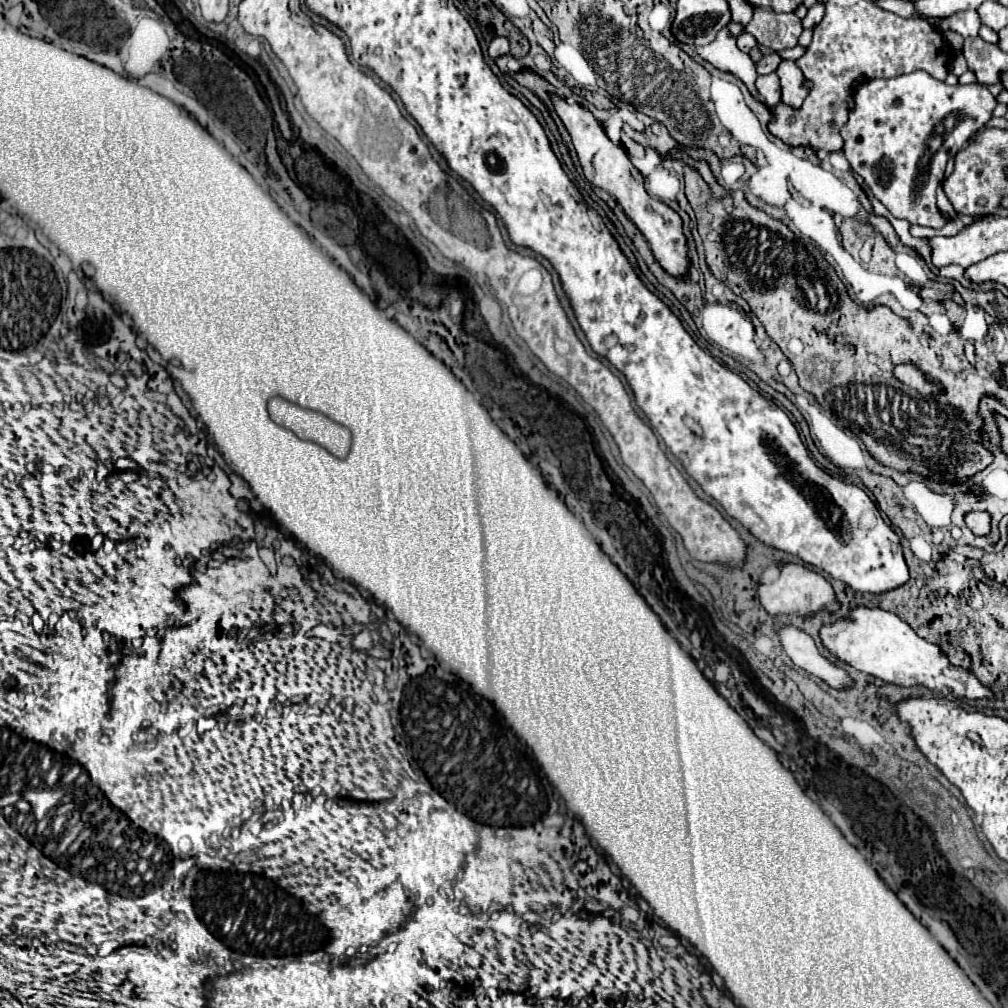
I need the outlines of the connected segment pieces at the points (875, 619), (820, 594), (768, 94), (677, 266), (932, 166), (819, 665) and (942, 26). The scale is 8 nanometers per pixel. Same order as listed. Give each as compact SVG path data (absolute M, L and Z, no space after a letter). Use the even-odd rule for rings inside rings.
M853 606L845 618L835 620L833 624L823 624L819 630L819 638L833 656L847 662L855 670L861 670L885 682L907 688L927 686L935 692L953 690L955 696L967 698L993 698L989 688L981 686L969 670L961 666L951 666L949 660L941 654L939 646L919 638L907 622L903 622L897 614L889 610Z
M785 562L779 564L779 578L771 584L759 584L757 586L757 594L761 600L761 606L771 614L781 614L781 612L797 612L803 616L809 616L821 608L829 608L829 610L837 610L839 606L833 600L833 588L831 584L819 576L817 572L805 568L803 564L797 562Z
M775 74L759 76L755 86L757 86L759 96L763 98L763 104L767 108L773 108L773 106L777 106L781 102L781 86L779 86L779 80L777 80Z
M551 96L553 104L555 104L555 112L557 116L563 120L571 140L573 140L573 146L577 150L577 156L579 156L579 162L581 162L581 168L585 172L585 178L607 190L623 208L623 212L629 216L629 220L639 228L639 232L645 236L645 240L649 242L657 262L663 266L663 270L671 276L681 276L681 278L687 278L687 272L689 272L689 248L687 248L687 240L685 240L685 234L683 234L683 220L681 216L669 208L665 202L661 200L655 200L647 194L645 190L645 178L643 174L629 162L627 154L623 148L615 146L603 126L595 120L595 116L581 108L579 104L569 104L567 100L559 98L559 96Z
M911 72L887 80L867 80L855 92L855 106L851 108L849 122L841 128L845 140L843 154L849 160L853 172L857 172L873 196L895 216L911 224L943 228L949 220L937 206L935 192L945 176L945 166L953 152L969 140L981 124L991 120L993 108L997 106L995 96L983 84L955 84L947 86L945 82L933 80L927 72Z
M779 626L775 632L781 636L781 646L795 666L803 668L811 676L821 678L833 688L849 688L853 684L851 676L845 670L837 668L817 652L813 638L803 630L795 626Z
M963 10L963 12L941 18L935 28L939 32L953 30L953 32L959 32L963 38L967 38L967 36L977 36L979 26L981 26L981 20L979 20L977 12L975 10Z

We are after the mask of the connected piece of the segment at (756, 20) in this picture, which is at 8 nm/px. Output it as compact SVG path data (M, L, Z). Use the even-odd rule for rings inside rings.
M755 8L751 22L745 26L745 32L753 34L761 46L777 52L797 46L797 38L803 28L795 12L777 14L769 8Z

